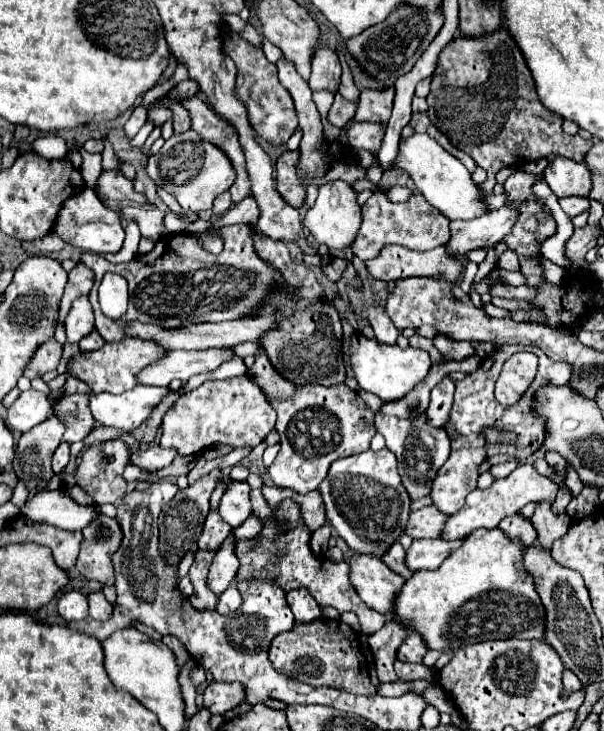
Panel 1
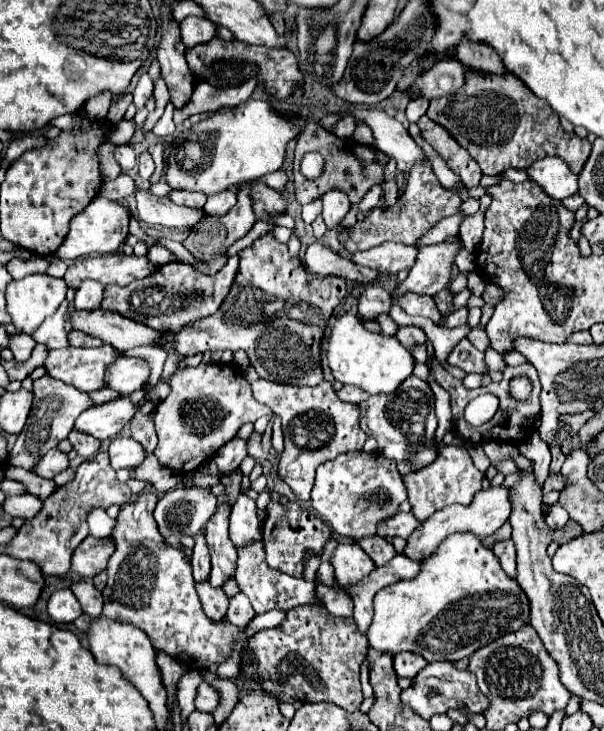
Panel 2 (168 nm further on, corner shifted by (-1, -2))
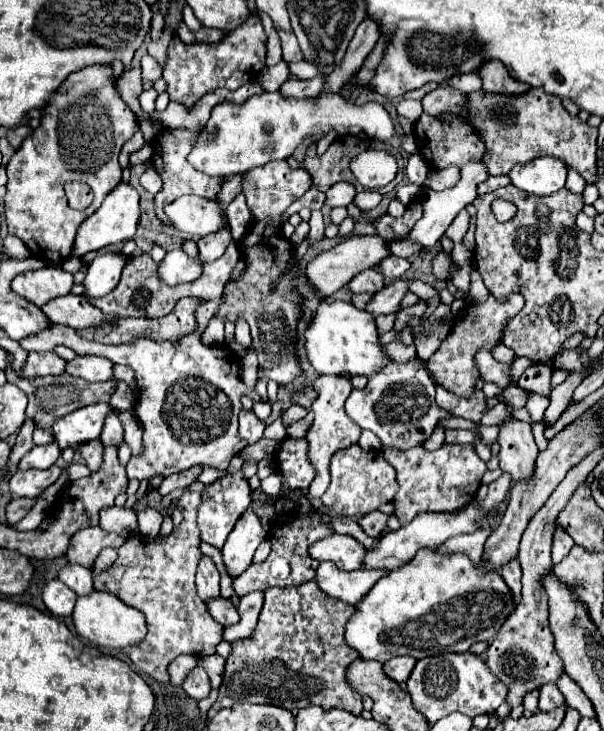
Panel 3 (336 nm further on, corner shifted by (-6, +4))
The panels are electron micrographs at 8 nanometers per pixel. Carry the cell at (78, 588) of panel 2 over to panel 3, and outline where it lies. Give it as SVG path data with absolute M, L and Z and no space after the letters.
M65 565L59 569L57 579L61 579L69 589L73 589L77 595L89 595L93 591L93 579L91 569L77 567L77 565Z

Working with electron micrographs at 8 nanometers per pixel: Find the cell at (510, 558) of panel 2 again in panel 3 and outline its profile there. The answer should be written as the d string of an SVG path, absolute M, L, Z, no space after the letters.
M517 561L507 563L507 565L501 569L501 577L505 579L507 587L511 589L513 601L519 603L519 599L521 599L521 567L519 567L519 563L517 563Z

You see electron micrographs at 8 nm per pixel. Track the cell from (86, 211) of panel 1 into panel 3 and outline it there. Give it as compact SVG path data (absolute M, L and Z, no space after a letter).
M119 183L101 203L101 207L79 227L77 239L75 239L75 247L73 247L73 255L83 257L89 251L97 251L101 247L107 245L117 245L123 241L133 239L137 223L139 223L139 193L127 185L127 183Z

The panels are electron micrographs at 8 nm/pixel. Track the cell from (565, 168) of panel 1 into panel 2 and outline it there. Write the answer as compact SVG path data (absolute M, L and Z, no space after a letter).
M544 157L528 167L528 177L550 197L564 199L578 193L578 175L560 157Z

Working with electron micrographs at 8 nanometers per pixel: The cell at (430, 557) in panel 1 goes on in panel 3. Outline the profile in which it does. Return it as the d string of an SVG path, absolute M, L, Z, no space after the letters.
M325 561L315 571L315 583L325 595L355 605L383 575L387 575L387 571L381 569L341 571Z

